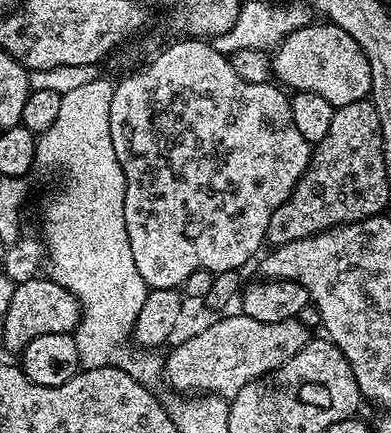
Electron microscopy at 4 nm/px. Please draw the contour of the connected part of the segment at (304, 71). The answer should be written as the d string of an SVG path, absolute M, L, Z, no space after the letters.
M325 20L292 32L273 51L272 59L273 77L283 87L294 92L316 92L316 96L324 96L324 100L331 102L335 108L363 101L370 94L372 68L368 56L360 44L344 32L344 28Z

